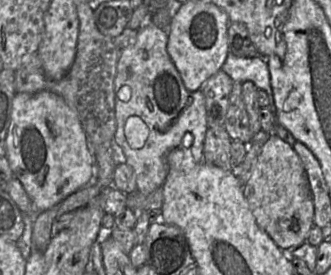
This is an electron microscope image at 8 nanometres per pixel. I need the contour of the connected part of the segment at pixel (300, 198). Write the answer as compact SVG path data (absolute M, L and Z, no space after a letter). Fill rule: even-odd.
M275 134L263 144L244 185L244 195L258 226L285 252L306 242L314 225L314 203L303 164L293 147Z

